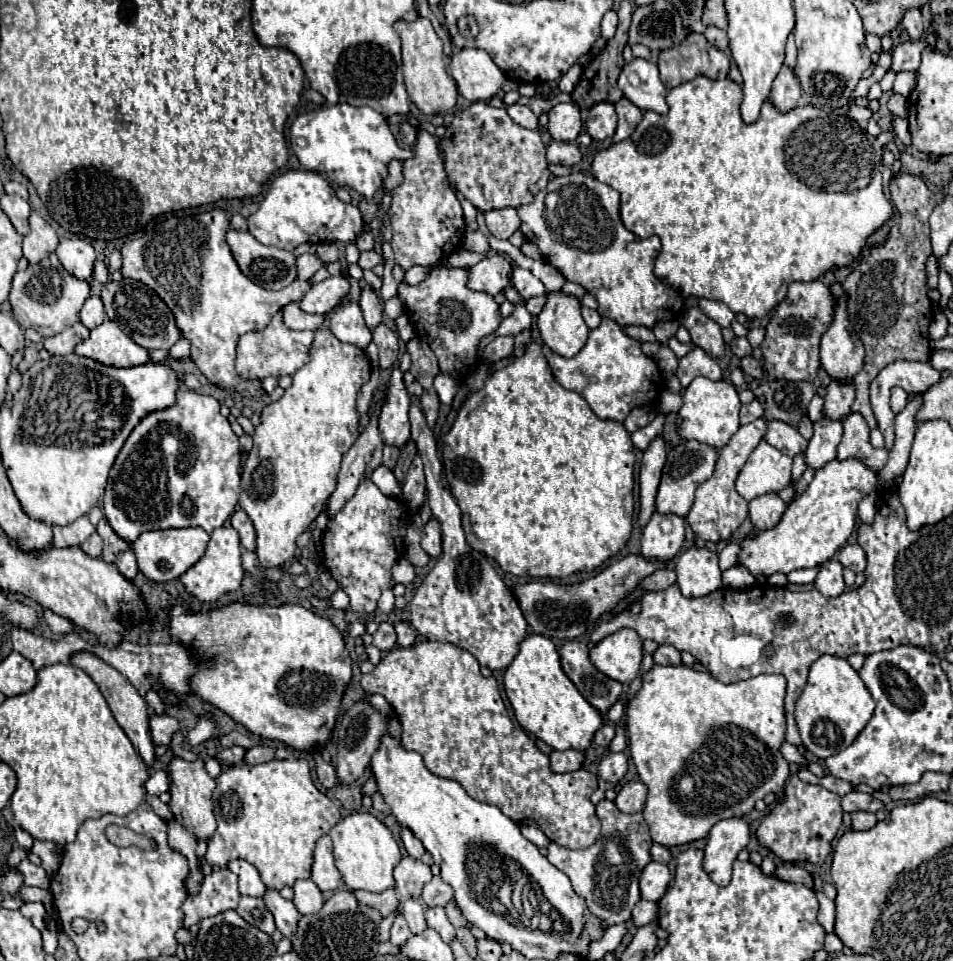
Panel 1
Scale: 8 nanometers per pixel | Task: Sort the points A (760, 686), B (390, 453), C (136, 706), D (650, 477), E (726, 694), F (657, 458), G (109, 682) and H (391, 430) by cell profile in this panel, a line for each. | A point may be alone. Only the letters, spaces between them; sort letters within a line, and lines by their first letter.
A E
B
C G
D F
H

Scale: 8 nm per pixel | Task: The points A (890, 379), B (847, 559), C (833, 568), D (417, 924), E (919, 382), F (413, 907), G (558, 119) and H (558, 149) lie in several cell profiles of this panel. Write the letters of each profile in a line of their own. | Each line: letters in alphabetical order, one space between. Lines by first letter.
A E
B
C
D F
G
H

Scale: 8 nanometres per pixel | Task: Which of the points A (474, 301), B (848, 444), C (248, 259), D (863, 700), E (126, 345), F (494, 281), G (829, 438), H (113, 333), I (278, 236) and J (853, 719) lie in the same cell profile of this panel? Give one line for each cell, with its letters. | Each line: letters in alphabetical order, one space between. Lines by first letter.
A
B
C
D J
E H
F
G
I

